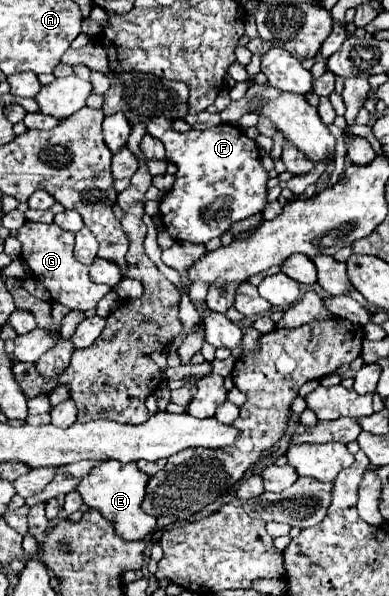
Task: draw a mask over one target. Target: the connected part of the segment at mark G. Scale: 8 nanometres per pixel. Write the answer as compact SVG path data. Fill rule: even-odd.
M25 222L17 230L17 240L23 246L23 262L31 268L33 278L37 278L53 296L55 302L71 308L71 310L89 310L95 308L97 302L111 292L109 286L105 284L95 284L89 276L89 268L83 266L75 256L73 256L73 240L75 234L61 230L55 222L53 224L37 224L37 222Z

